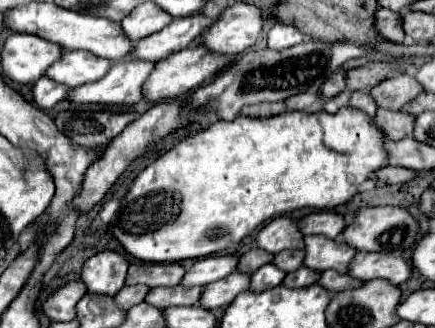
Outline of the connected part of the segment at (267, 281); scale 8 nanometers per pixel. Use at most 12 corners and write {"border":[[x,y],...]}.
{"border":[[266,264],[252,274],[252,292],[280,286],[286,272]]}

